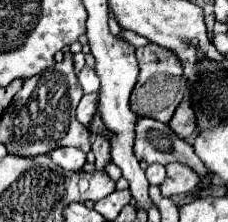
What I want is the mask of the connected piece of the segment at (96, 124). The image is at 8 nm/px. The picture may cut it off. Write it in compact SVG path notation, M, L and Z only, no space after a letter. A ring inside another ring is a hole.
M99 110L93 114L93 120L91 120L91 124L89 124L89 132L91 132L91 136L103 136L103 138L109 140L109 142L115 138L113 132L103 124L103 118L101 118Z

